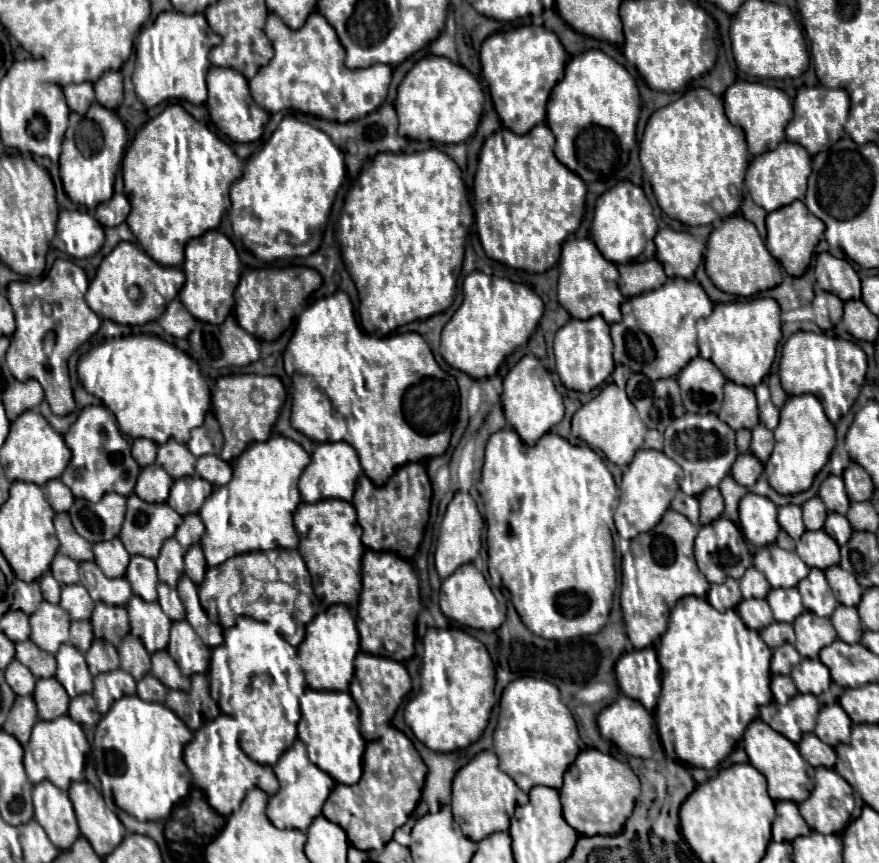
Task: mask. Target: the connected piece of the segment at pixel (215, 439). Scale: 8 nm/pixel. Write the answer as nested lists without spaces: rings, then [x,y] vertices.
[[[213,414],[205,416],[205,424],[195,428],[191,432],[191,440],[187,442],[187,448],[193,452],[193,456],[205,456],[205,454],[219,454],[223,448],[223,434],[219,428],[219,422]]]

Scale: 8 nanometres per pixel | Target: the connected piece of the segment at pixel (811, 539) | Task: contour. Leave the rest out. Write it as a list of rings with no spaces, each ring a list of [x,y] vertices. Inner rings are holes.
[[[805,532],[797,542],[797,554],[809,568],[829,568],[839,564],[839,544],[825,532]]]

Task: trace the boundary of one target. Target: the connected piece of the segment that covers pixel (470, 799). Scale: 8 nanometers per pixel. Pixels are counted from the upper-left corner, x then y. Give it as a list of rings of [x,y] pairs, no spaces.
[[[479,752],[471,762],[467,762],[453,778],[453,818],[463,830],[465,836],[469,836],[473,842],[483,840],[485,836],[509,830],[509,820],[515,812],[515,808],[529,802],[528,793],[523,792],[509,774],[505,774],[499,764],[495,752]]]

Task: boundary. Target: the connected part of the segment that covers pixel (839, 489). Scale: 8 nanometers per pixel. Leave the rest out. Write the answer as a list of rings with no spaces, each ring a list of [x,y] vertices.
[[[827,476],[819,488],[819,498],[827,506],[829,512],[845,514],[849,508],[849,498],[845,492],[845,484],[839,476]]]

